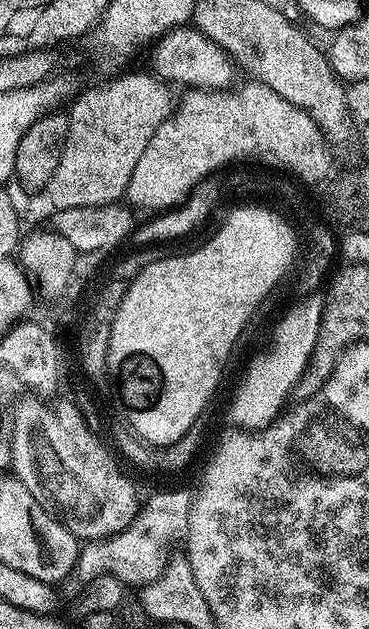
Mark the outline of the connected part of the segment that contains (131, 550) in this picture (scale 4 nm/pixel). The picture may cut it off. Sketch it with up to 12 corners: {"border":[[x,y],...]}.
{"border":[[161,491],[120,533],[86,542],[56,586],[69,605],[108,576],[157,581],[189,531],[192,492]]}

